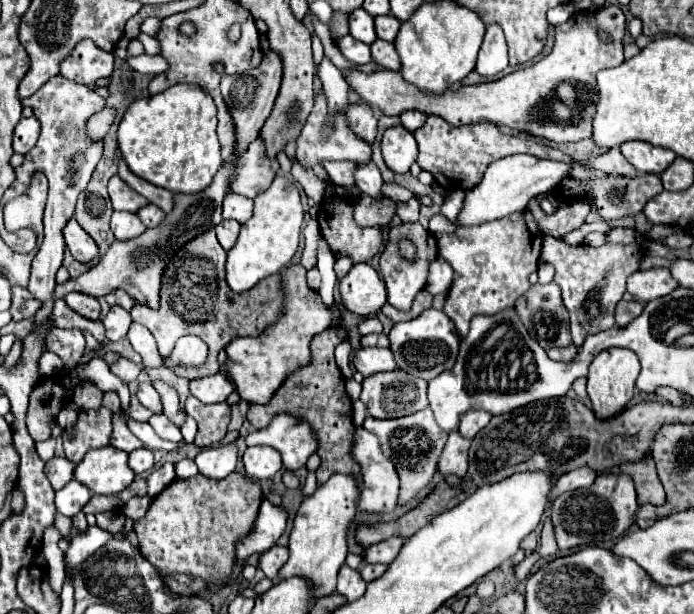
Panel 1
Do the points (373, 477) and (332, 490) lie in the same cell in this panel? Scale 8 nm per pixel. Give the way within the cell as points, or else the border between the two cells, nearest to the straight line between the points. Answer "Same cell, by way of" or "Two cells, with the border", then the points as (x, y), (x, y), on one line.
Two cells, with the border (358, 509), (358, 500), (360, 499), (360, 494), (362, 493), (363, 486), (363, 480), (360, 478)

